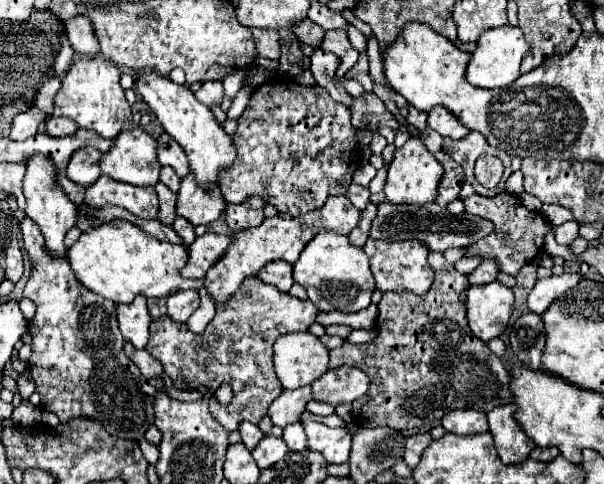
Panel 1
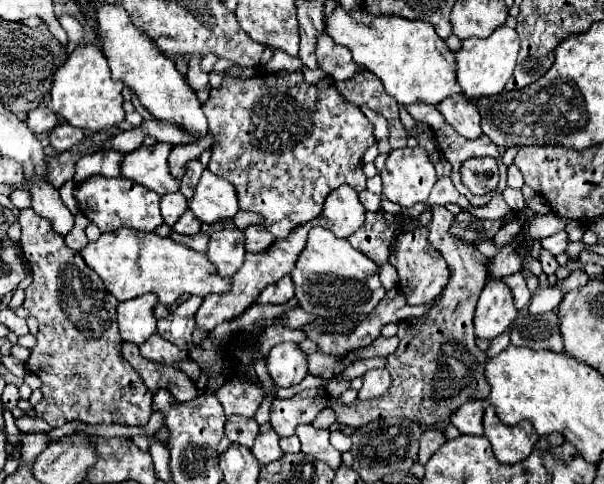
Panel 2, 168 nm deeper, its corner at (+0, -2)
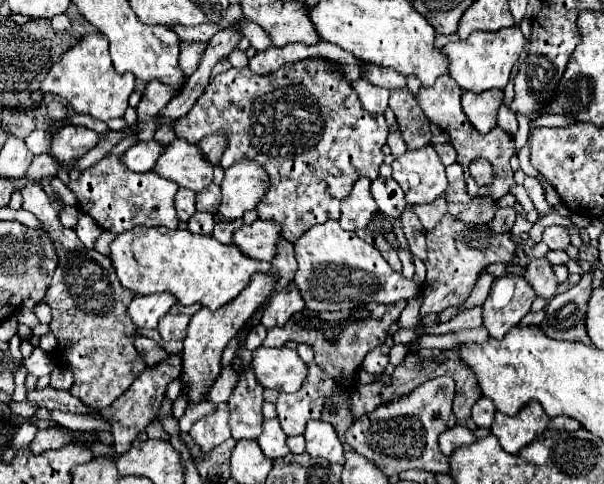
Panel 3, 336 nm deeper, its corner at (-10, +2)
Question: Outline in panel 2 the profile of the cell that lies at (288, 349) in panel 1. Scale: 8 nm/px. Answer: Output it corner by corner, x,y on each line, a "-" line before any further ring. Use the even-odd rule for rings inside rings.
293,342
277,344
265,358
269,378
275,386
297,386
307,376
307,358

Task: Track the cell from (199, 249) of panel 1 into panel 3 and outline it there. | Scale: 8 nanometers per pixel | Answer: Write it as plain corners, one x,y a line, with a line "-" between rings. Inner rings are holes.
255,220
251,226
243,224
239,230
235,230
231,244
253,260
271,262
275,256
275,242
281,232
279,228
281,226
275,222

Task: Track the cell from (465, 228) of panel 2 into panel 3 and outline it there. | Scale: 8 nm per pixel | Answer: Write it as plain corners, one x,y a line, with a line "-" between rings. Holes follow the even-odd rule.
500,208
495,212
493,220
488,225
495,233
503,234
512,229
516,216
514,208

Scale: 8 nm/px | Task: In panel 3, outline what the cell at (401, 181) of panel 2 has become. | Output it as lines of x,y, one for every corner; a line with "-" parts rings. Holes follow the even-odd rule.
433,146
407,150
401,158
393,160
393,180
403,188
409,204
427,204
443,196
447,190
445,166
441,164

